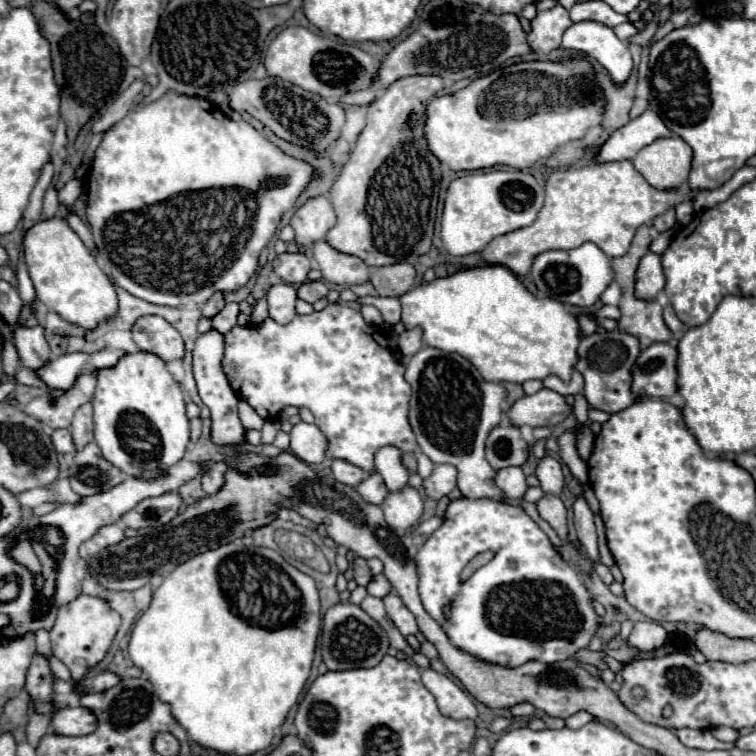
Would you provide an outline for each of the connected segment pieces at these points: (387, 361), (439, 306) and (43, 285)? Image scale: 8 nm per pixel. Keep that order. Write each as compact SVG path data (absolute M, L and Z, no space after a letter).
M329 304L321 312L309 316L295 316L289 324L277 324L267 318L261 326L235 326L225 334L225 358L223 370L233 390L247 400L263 418L273 418L285 404L307 406L315 414L315 424L331 442L331 460L345 460L367 474L375 470L375 452L383 446L397 446L401 460L409 472L417 472L415 460L415 434L409 424L409 396L411 386L405 382L405 366L395 360L387 336L379 336L363 320L357 308Z
M479 266L479 268L471 268L471 270L461 270L461 272L453 274L453 276L439 278L439 280L435 280L435 282L431 282L431 284L417 286L417 288L413 288L411 292L407 292L405 296L401 296L399 300L401 300L401 306L403 306L401 320L403 320L403 324L405 324L407 330L411 330L411 328L415 328L415 326L421 326L421 328L423 328L423 340L425 340L427 346L441 348L441 350L445 350L445 352L457 352L457 354L465 356L465 358L481 372L481 376L483 376L485 380L489 380L489 382L519 382L519 384L521 384L521 382L525 382L525 380L535 380L535 378L543 380L543 378L549 376L549 374L557 374L557 376L561 376L563 380L569 380L571 370L573 370L573 366L575 366L575 362L577 362L577 346L579 346L579 342L581 342L577 318L575 318L573 314L565 312L565 308L563 308L561 302L555 302L555 300L549 300L549 298L537 298L537 296L533 296L531 292L527 292L525 286L519 282L519 278L517 278L513 272L509 272L509 268L505 268L505 266Z
M63 218L43 220L27 232L25 260L37 298L65 322L93 330L117 314L117 294L111 280Z

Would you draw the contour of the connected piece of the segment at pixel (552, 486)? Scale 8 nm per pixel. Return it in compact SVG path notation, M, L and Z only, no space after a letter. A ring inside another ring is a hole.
M545 456L539 462L535 474L537 474L539 482L541 482L543 492L555 494L555 496L561 494L561 490L563 490L563 470L561 470L561 464L555 458Z

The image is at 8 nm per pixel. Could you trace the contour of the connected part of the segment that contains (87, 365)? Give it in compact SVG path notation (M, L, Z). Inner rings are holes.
M99 350L93 354L75 352L51 360L49 368L39 368L37 372L51 388L69 390L83 372L97 376L99 370L113 368L121 356L125 356L125 350Z

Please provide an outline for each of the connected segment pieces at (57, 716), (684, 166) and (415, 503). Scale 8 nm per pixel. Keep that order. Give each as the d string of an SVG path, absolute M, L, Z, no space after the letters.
M61 708L53 714L51 724L53 724L53 732L61 734L61 736L83 736L93 732L95 728L93 714L87 708Z
M679 136L657 138L635 156L635 170L657 190L679 190L687 184L693 150Z
M407 486L401 492L389 492L381 510L393 530L409 530L423 516L423 498L415 488Z

